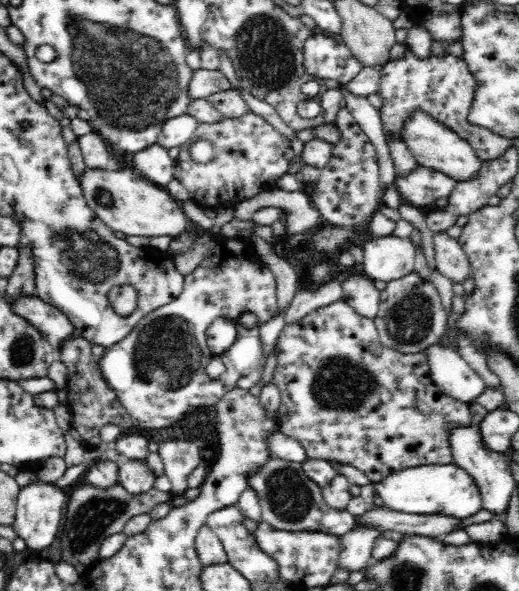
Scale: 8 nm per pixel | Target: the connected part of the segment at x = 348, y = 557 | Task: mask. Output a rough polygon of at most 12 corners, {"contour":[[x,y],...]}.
{"contour":[[356,522],[340,538],[338,568],[371,566],[383,530]]}

